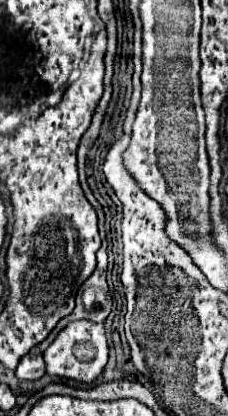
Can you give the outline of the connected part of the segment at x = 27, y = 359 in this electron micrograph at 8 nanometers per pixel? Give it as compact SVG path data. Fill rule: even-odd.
M53 329L42 344L34 346L34 350L22 358L22 362L20 362L18 368L16 368L16 376L18 376L20 380L38 380L38 378L42 378L42 376L46 374L42 354L44 354L44 350L52 344L58 333L59 332Z

